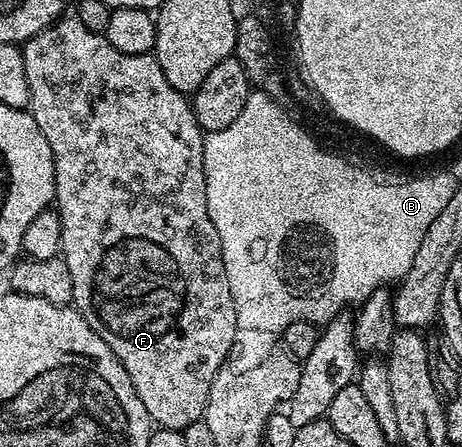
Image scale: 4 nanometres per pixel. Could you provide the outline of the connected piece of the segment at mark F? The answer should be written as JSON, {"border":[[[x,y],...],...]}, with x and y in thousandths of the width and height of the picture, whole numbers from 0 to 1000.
{"border":[[[165,36],[128,40],[100,67],[89,67],[78,81],[45,96],[43,110],[52,134],[52,170],[61,170],[65,208],[61,251],[78,268],[78,286],[95,295],[104,331],[113,331],[117,452],[134,494],[130,575],[147,591],[147,609],[156,609],[160,647],[156,682],[182,707],[182,716],[190,716],[190,725],[216,752],[216,761],[225,761],[225,770],[242,779],[260,814],[268,814],[268,832],[277,832],[294,868],[294,886],[303,886],[303,904],[312,904],[327,946],[355,962],[409,964],[407,957],[418,944],[439,942],[459,850],[476,814],[485,814],[485,805],[498,792],[519,736],[511,716],[511,680],[502,671],[502,653],[494,644],[494,617],[485,609],[476,528],[450,474],[442,394],[442,293],[429,280],[413,221],[381,197],[372,197],[372,188],[364,188],[364,170],[355,170],[331,119],[260,116],[260,107],[242,107],[242,98],[234,98],[227,76],[210,76],[182,63],[182,54],[173,54]]]}

